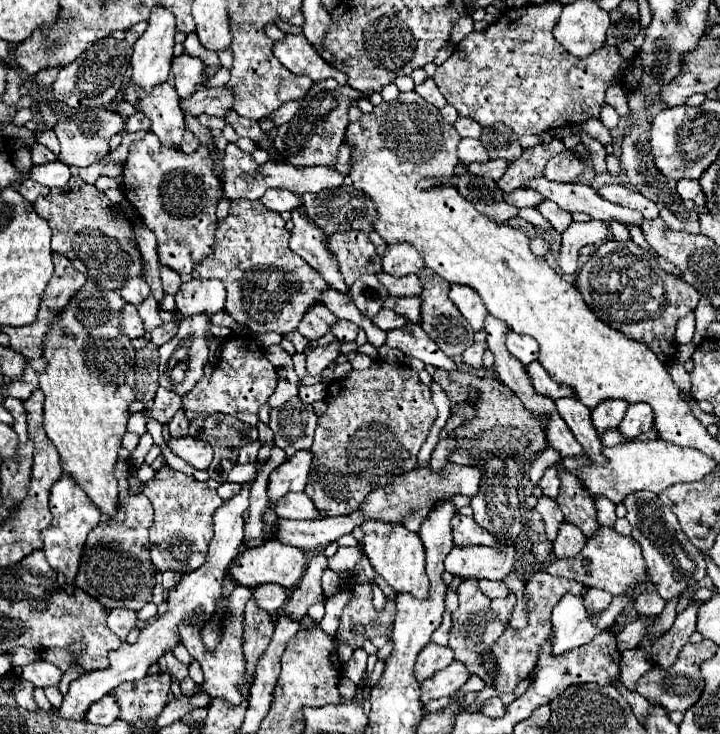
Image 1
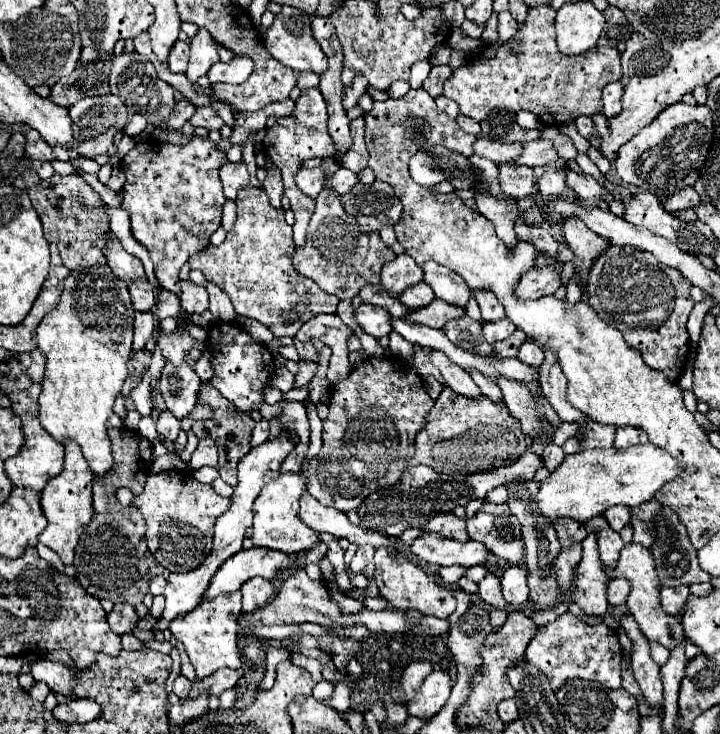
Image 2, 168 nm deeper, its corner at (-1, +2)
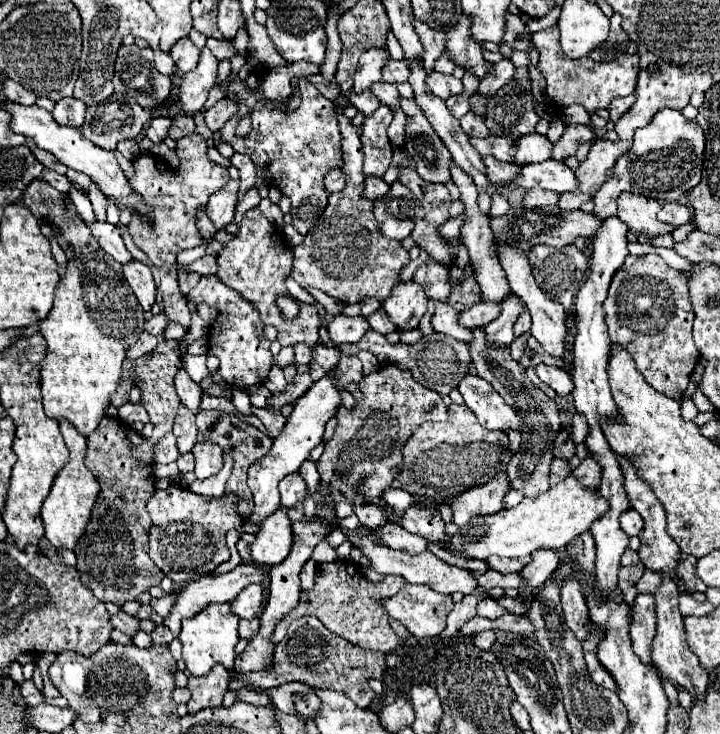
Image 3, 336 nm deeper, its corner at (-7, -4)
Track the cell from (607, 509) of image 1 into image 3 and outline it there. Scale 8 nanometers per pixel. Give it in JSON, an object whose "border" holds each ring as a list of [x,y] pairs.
{"border":[[[634,508],[626,510],[622,516],[620,516],[620,524],[622,524],[622,530],[628,534],[628,536],[638,536],[642,532],[642,526],[644,526],[644,520],[638,512],[634,512]]]}

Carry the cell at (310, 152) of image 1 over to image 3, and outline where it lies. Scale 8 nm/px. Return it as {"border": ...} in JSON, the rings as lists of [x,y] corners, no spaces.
{"border":[[[386,48],[366,50],[358,62],[358,70],[354,76],[354,90],[362,92],[362,90],[370,88],[374,82],[382,80],[382,68],[384,68],[386,60],[388,60]]]}

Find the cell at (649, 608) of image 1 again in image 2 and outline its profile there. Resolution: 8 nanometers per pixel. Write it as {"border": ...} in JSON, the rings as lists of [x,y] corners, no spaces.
{"border":[[[676,586],[676,588],[660,588],[660,604],[662,604],[662,610],[666,614],[676,614],[686,598],[688,598],[690,590],[688,586]]]}

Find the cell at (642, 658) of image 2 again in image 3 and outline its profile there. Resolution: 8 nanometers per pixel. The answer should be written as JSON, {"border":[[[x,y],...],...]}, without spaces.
{"border":[[[638,594],[632,606],[632,620],[630,620],[630,636],[634,652],[646,664],[652,664],[650,648],[656,634],[656,620],[654,620],[654,594]]]}

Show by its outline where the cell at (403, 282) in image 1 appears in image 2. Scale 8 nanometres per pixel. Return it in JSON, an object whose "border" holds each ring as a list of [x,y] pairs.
{"border":[[[420,282],[416,286],[410,286],[408,290],[404,290],[404,294],[400,296],[400,302],[408,308],[420,308],[420,306],[426,306],[434,300],[434,294],[432,294],[432,288],[426,284],[426,282]]]}

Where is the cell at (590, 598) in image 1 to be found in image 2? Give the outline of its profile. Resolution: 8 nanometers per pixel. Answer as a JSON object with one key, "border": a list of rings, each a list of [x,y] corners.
{"border":[[[616,578],[616,580],[610,580],[608,582],[608,590],[606,590],[606,596],[608,596],[608,602],[612,606],[622,606],[626,596],[630,592],[630,584],[622,578]]]}

